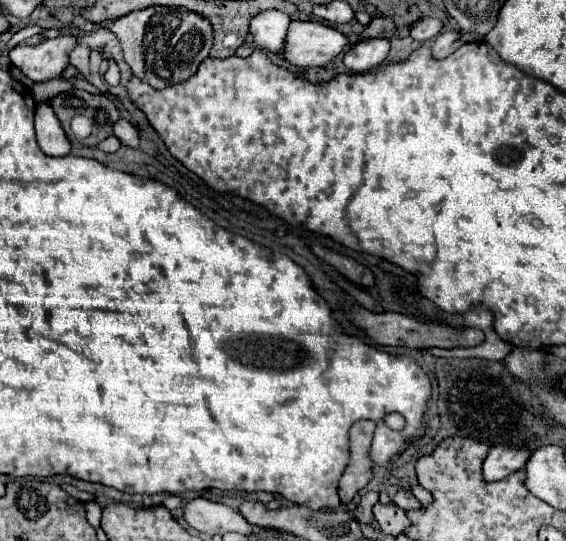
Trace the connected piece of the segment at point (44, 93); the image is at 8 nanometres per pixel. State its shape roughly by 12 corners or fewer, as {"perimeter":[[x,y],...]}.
{"perimeter":[[55,77],[35,83],[37,101],[49,101],[53,95],[69,91],[67,79]]}

